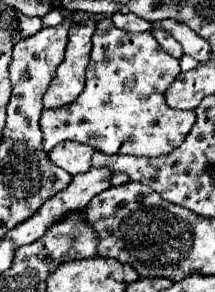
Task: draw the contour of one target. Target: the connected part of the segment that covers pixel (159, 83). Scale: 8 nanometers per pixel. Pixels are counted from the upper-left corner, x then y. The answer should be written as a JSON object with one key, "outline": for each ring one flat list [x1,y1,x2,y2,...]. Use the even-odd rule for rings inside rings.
{"outline":[[110,18,100,20,92,36,92,54,82,94,64,108,42,112,40,130,44,134,44,152,48,154,64,140,90,144,104,154,152,158,172,152,180,142,184,142,196,120,194,110,180,112,166,104,164,92,178,74,178,60,164,52,150,32,130,34,116,28]]}

